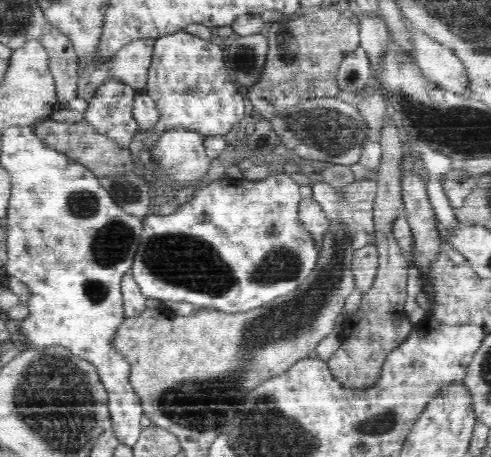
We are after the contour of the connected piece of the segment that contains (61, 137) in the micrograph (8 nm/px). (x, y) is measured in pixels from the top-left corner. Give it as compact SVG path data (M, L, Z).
M43 119L34 125L36 135L50 147L61 151L72 160L85 164L96 176L106 176L113 172L124 172L135 169L131 153L127 148L121 148L113 139L99 134L89 121L85 123L63 123L50 119Z

